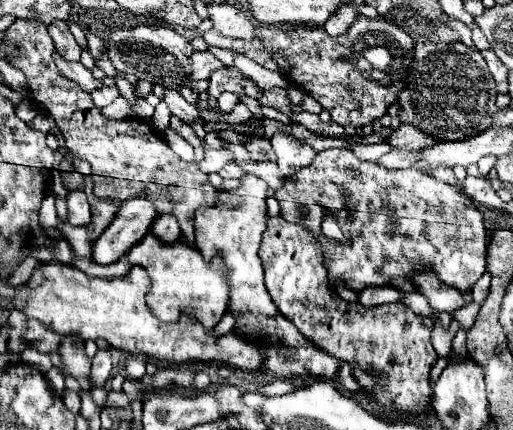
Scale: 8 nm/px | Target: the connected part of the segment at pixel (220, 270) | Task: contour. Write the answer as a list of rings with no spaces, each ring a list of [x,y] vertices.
[[[145,235],[133,249],[129,249],[127,255],[122,256],[117,262],[110,265],[100,265],[89,258],[79,257],[74,252],[73,266],[87,275],[99,278],[123,276],[128,271],[128,262],[139,263],[147,269],[147,275],[151,277],[151,289],[147,295],[147,303],[155,317],[161,321],[177,321],[181,313],[191,315],[193,319],[201,321],[207,331],[211,331],[221,315],[225,313],[229,305],[229,269],[221,255],[213,257],[211,261],[205,261],[201,251],[185,241],[175,241],[171,245],[161,243],[153,235]]]

